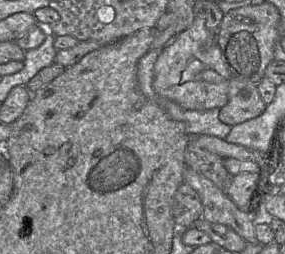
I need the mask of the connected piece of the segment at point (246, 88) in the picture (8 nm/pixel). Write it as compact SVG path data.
M231 78L228 102L219 109L218 116L221 122L233 127L260 116L265 109L256 83Z

